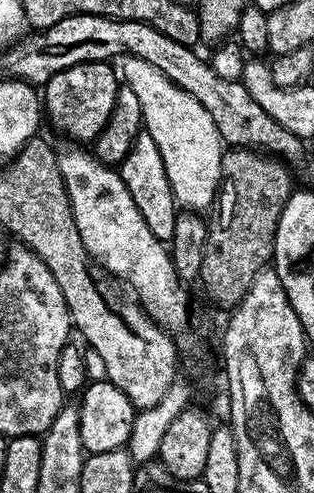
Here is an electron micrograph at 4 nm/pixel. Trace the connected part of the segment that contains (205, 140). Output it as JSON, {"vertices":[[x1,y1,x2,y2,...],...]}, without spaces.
{"vertices":[[132,55,126,56,122,63,122,82,133,89,133,93,137,93,137,101,141,101,146,134,157,141,176,204,183,209,210,208,219,188,221,159,225,152,225,144,217,133,217,125,213,125,213,117,209,117,205,105,201,105,197,97,185,93,185,89,169,81,169,77,165,77,157,65,149,65,149,61]]}

